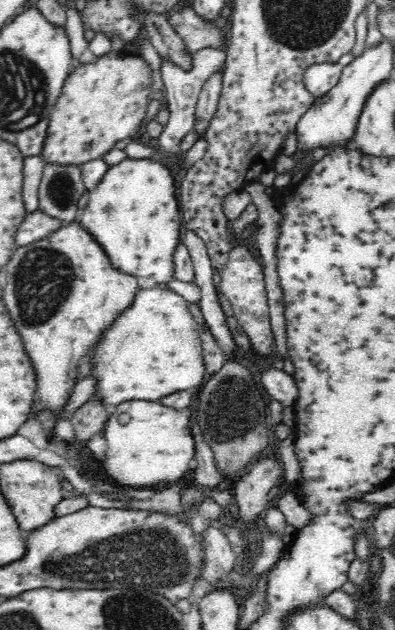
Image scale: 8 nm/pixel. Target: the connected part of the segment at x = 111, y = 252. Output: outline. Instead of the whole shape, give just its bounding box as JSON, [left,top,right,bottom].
[78,158,180,284]

